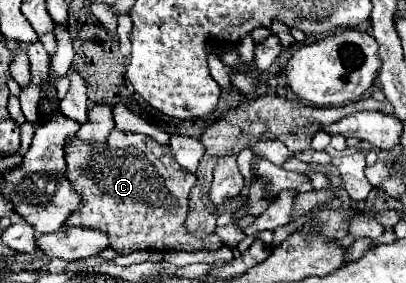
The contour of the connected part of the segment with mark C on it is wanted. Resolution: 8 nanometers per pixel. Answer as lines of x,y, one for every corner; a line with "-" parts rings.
112,130
108,136
110,148
92,148
90,144
68,138
66,144
66,164
68,164
68,178
72,186
84,196
84,208
74,212
68,220
70,226
94,228
102,230
110,236
110,246
120,254
128,254
134,250
218,250
222,248
222,240
218,234
208,236
194,236
186,228
186,218
190,214
190,190
196,186
198,178
186,170
182,170
170,156
170,148
158,146
152,138
132,132

